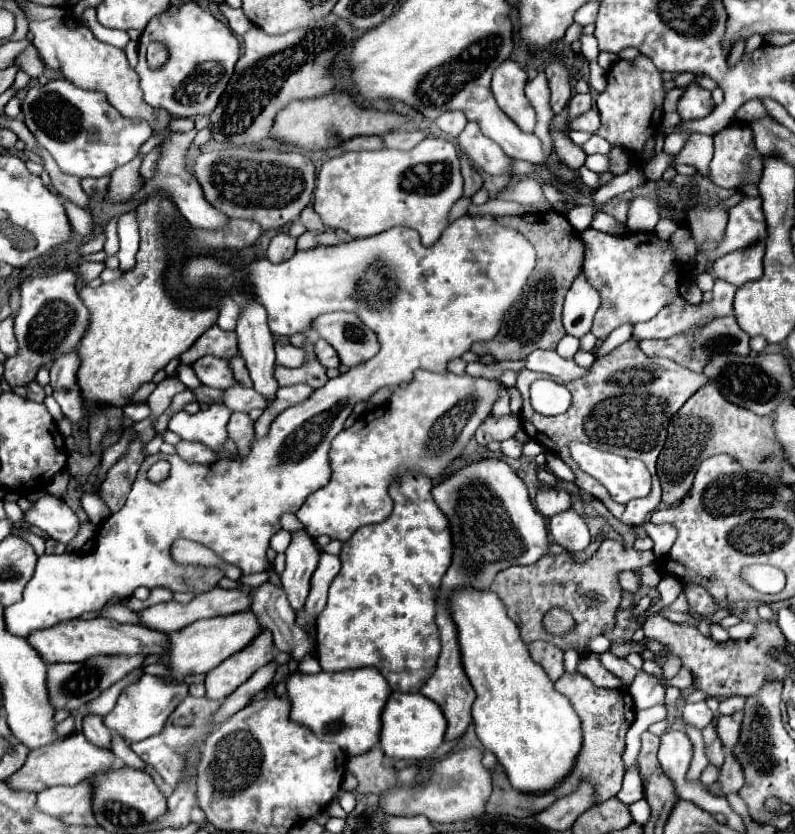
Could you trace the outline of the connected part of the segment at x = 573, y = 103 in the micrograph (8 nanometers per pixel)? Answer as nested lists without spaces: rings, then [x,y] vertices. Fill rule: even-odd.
[[[585,93],[585,95],[573,95],[571,101],[569,101],[569,113],[567,113],[567,121],[583,115],[585,111],[591,109],[591,95]]]

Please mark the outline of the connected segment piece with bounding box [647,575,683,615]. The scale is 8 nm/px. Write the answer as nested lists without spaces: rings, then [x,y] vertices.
[[[665,575],[661,578],[660,583],[657,585],[657,589],[660,593],[660,600],[647,611],[647,615],[653,615],[655,611],[661,611],[669,603],[677,599],[683,589],[679,581],[679,579],[670,575]]]

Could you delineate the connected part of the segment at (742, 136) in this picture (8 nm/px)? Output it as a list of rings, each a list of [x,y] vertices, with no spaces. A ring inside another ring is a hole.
[[[731,123],[725,129],[721,129],[717,135],[713,135],[715,141],[715,157],[711,163],[711,179],[719,187],[735,189],[745,183],[757,185],[763,173],[763,157],[759,155],[755,141],[753,141],[753,131],[747,123]]]

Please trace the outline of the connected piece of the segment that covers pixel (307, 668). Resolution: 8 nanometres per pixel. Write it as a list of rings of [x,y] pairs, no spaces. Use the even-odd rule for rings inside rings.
[[[307,654],[302,661],[299,662],[298,671],[305,674],[313,674],[321,671],[319,661],[312,654]]]

